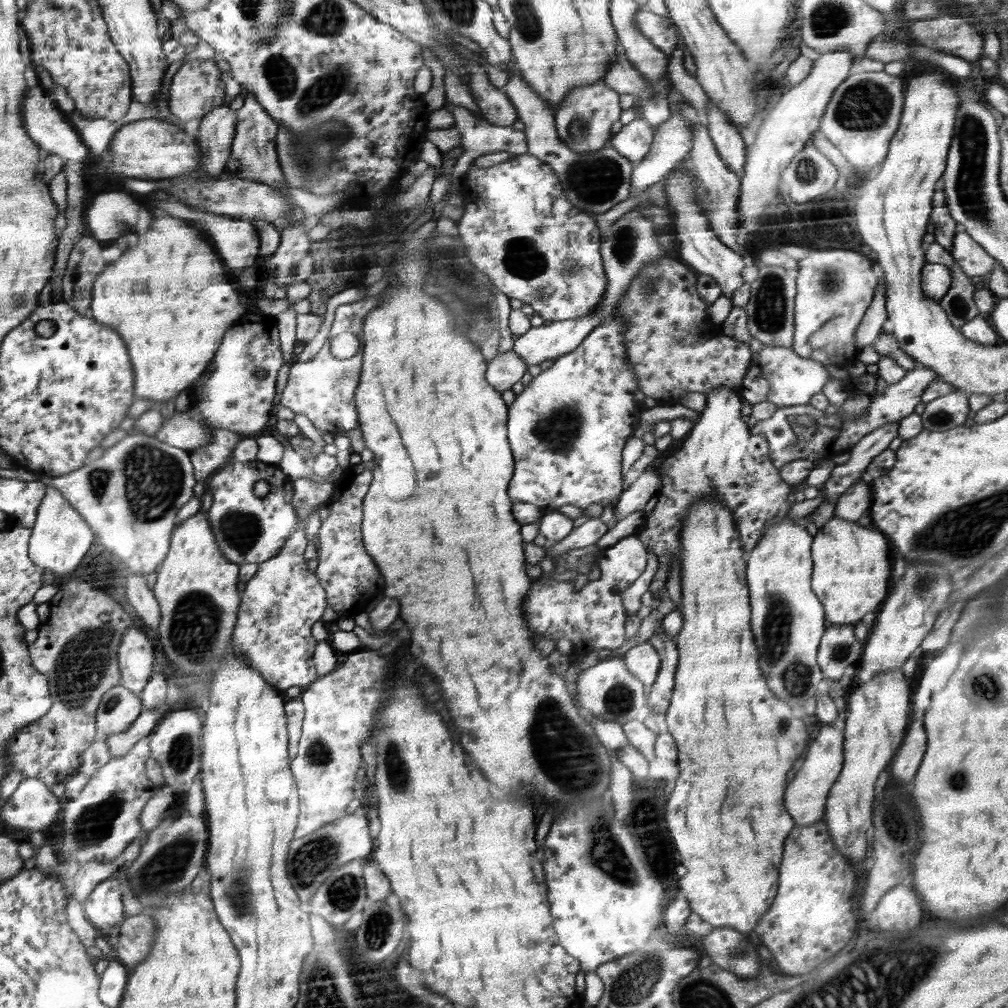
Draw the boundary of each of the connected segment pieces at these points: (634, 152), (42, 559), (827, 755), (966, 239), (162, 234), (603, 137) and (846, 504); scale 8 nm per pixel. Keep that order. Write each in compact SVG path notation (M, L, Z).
M636 117L612 137L610 146L632 163L636 163L648 155L654 140L654 127L644 118Z
M48 485L48 494L39 508L37 523L31 538L31 558L36 564L55 574L70 574L86 558L98 536L88 520L68 501L58 488Z
M833 724L822 726L820 734L805 753L803 764L789 782L786 794L787 811L794 817L796 826L811 825L823 820L828 793L843 766L843 733Z
M961 229L955 234L950 253L969 277L985 275L998 266L995 257L979 241Z
M160 210L160 214L156 214L156 224L153 224L152 232L150 234L142 234L140 236L140 244L136 248L130 248L122 260L118 260L116 264L108 266L108 270L105 270L96 281L95 285L95 297L91 308L91 314L94 315L96 320L99 320L102 324L110 324L112 328L119 332L124 340L128 343L128 348L131 351L132 360L135 363L136 371L136 398L149 398L150 400L157 400L158 404L164 402L170 402L177 396L180 396L182 392L193 388L193 384L200 379L211 366L211 363L215 360L217 352L220 350L222 343L224 342L225 335L232 328L232 325L240 320L248 313L248 308L244 307L241 300L241 294L234 290L234 284L228 282L226 278L226 264L222 262L222 258L216 254L216 250L212 248L212 244L206 240L206 236L202 236L202 232L198 228L192 228L186 219L178 218L170 214L164 213Z
M602 82L572 90L564 104L555 110L555 123L558 138L579 155L591 155L602 151L604 144L610 140L610 128L620 118L620 102L618 93L613 88L604 86Z
M860 480L835 503L834 517L844 518L846 521L859 521L871 504L872 484Z

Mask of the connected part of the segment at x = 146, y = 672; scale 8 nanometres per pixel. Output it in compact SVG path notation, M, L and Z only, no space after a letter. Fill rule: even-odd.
M138 628L127 633L120 647L119 661L123 669L122 684L139 695L151 682L156 666L156 650L152 640Z

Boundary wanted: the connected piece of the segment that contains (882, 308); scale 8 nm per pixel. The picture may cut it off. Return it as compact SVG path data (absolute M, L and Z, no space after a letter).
M882 278L870 308L855 332L856 344L859 349L872 344L872 341L883 332L883 326L887 324L886 295L887 286Z

